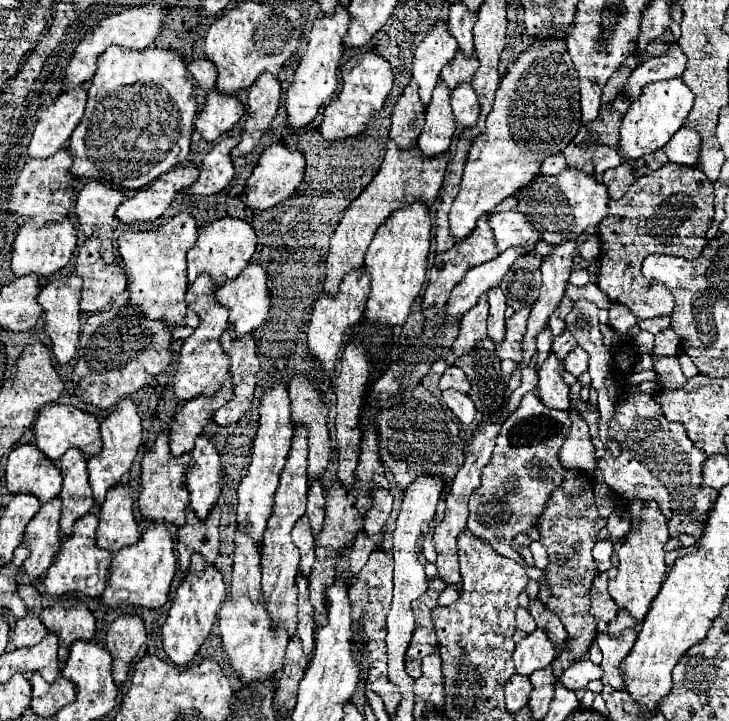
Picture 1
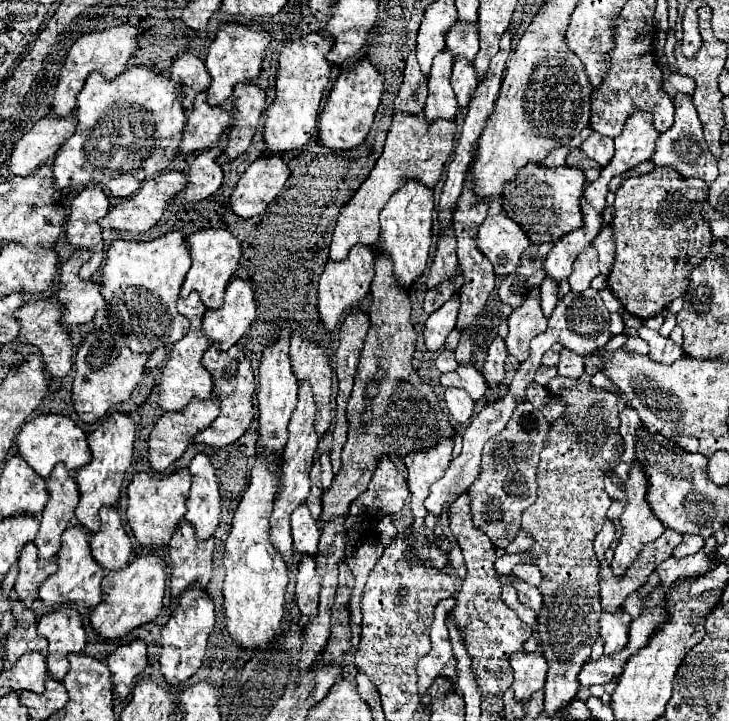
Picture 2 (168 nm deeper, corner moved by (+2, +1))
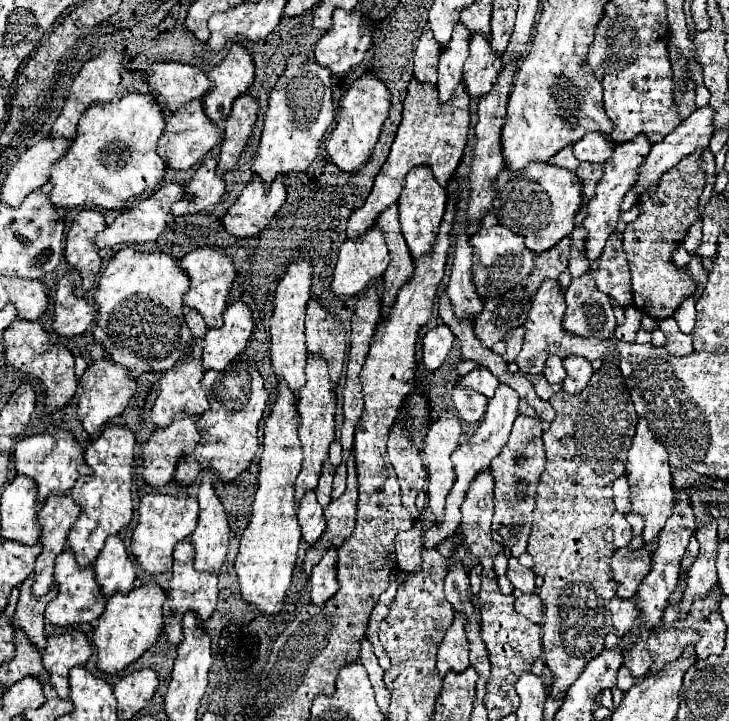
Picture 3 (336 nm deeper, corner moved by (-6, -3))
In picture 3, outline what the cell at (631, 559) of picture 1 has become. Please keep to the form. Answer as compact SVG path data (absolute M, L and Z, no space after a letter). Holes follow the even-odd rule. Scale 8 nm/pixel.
M639 420L637 424L637 434L633 438L633 446L627 456L627 478L629 478L629 490L631 490L631 512L639 514L645 522L643 528L643 544L647 546L649 542L655 540L659 530L665 526L665 520L673 512L673 488L671 488L671 466L669 466L669 456L665 452L665 446L655 440L653 432L647 426L647 420Z

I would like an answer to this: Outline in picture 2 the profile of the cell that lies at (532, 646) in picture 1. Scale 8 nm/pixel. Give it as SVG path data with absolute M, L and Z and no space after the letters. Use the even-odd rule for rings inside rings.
M517 652L509 658L511 668L513 668L513 694L519 704L525 704L531 700L535 692L539 692L545 684L545 674L547 674L547 664L545 658L535 652L535 654L525 654Z

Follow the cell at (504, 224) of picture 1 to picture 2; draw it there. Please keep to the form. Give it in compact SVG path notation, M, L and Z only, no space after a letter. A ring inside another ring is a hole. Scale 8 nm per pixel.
M503 212L487 216L477 236L477 248L489 258L497 276L511 274L519 266L521 254L529 248L529 244L531 242L525 232Z

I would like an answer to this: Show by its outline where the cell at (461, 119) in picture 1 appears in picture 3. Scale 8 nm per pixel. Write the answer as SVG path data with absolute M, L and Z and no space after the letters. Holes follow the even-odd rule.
M483 36L471 38L471 52L463 66L463 86L465 92L473 98L485 96L493 88L493 80L497 80L501 62L499 56L493 54L489 40Z

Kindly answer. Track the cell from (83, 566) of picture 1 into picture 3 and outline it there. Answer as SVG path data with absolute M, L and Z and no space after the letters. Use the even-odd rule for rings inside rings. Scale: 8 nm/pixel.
M65 550L55 558L55 582L57 582L57 598L51 600L45 608L45 620L55 626L71 626L71 624L83 624L93 622L103 614L107 598L103 596L93 566L81 568L73 556L73 550Z

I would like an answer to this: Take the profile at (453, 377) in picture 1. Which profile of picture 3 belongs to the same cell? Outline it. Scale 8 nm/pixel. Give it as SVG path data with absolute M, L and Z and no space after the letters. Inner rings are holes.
M479 366L479 368L471 370L467 376L459 378L457 386L461 386L461 388L471 388L471 390L475 390L475 392L479 392L479 394L485 394L487 398L493 398L495 388L499 386L499 380L497 380L487 368L481 368L481 366Z

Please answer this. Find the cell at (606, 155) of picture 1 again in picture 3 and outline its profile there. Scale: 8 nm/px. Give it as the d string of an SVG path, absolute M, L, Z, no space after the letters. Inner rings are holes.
M589 132L577 144L573 144L573 152L579 160L599 164L603 164L605 160L609 160L609 156L613 156L613 148L615 142L601 132Z

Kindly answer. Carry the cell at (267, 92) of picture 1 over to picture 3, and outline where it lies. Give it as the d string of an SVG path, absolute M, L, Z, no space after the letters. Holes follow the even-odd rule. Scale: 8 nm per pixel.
M243 94L233 102L233 110L225 122L225 138L221 144L221 158L217 164L219 174L225 174L237 164L253 132L257 114L259 114L259 104L251 94Z

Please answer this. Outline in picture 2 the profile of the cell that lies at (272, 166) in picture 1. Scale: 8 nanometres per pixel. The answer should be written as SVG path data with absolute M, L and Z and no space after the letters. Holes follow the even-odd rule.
M261 156L255 160L237 182L229 206L239 218L253 218L261 214L269 202L277 198L281 188L289 178L289 168L283 164L281 156L273 156L273 160L265 160Z

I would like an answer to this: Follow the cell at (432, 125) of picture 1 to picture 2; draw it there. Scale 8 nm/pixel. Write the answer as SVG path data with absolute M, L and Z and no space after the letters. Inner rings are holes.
M441 50L431 66L429 72L429 96L425 102L425 118L429 122L437 118L453 120L455 112L459 110L455 92L451 88L451 68L453 68L453 56L447 50Z

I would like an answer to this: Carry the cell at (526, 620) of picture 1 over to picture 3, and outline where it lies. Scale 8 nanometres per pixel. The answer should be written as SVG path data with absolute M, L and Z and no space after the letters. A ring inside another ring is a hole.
M537 592L535 594L521 594L515 600L515 610L535 624L543 624L543 604L541 604L541 598L537 596Z

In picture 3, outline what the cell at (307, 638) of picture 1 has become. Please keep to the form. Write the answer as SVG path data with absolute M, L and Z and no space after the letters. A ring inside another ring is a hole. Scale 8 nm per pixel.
M337 550L325 552L319 564L313 566L311 578L309 578L309 592L311 592L311 604L325 604L335 592L337 592Z

